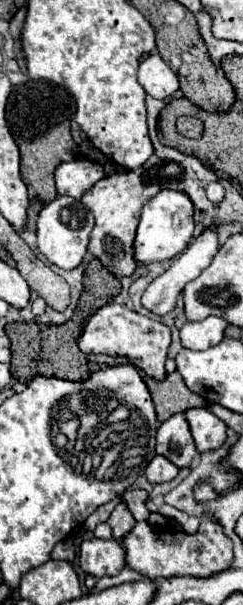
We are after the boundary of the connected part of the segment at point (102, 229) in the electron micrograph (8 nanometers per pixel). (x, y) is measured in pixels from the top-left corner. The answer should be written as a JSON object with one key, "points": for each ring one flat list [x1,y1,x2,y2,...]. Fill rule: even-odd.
{"points":[[132,169,124,173,114,173,110,177,100,179,90,191,82,195,82,203,92,211,94,215,94,227,90,233,90,243,88,251,102,261,102,265,112,271,116,277,120,275,132,275,136,271,136,261,134,261,134,235,136,227,140,221,140,211,142,207,162,189,160,183,148,181,146,179,146,169]]}

